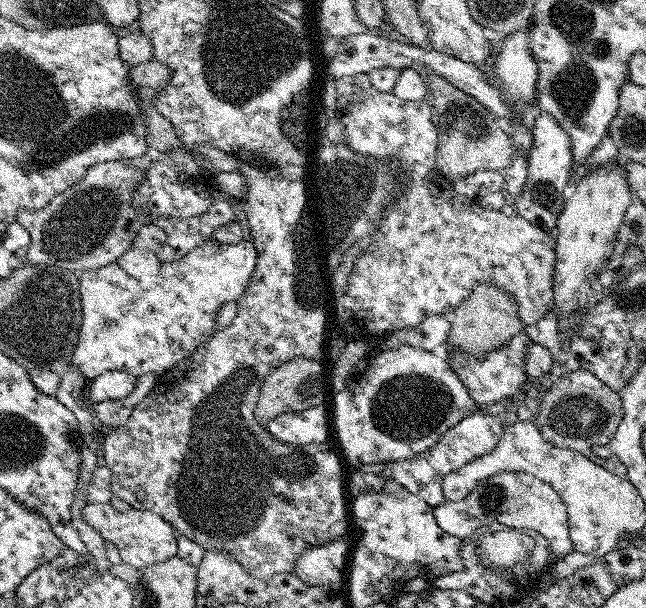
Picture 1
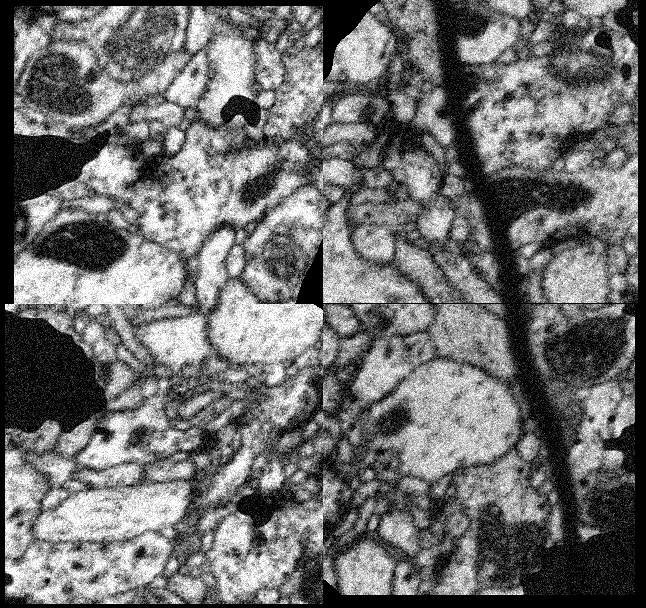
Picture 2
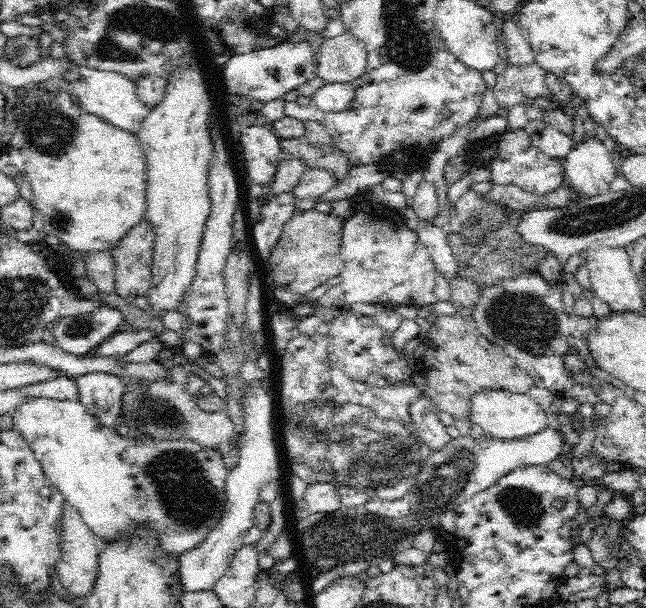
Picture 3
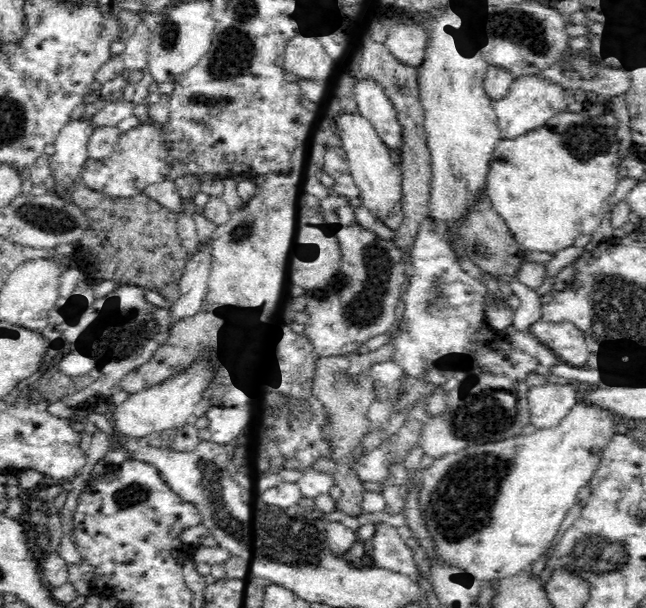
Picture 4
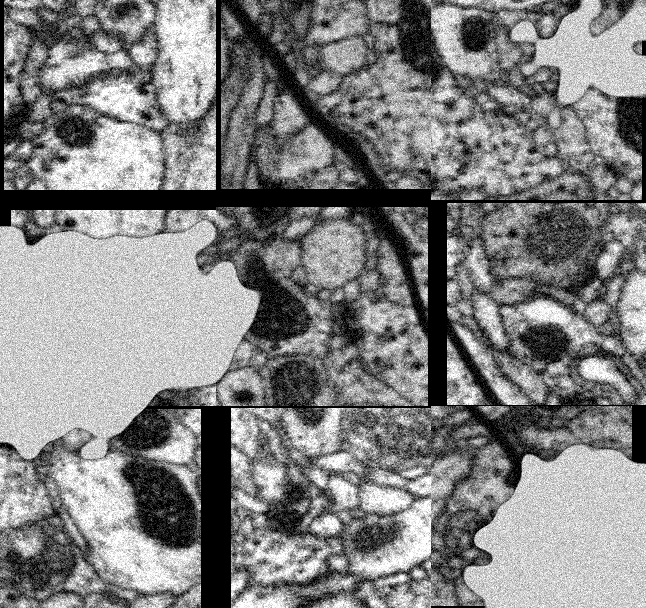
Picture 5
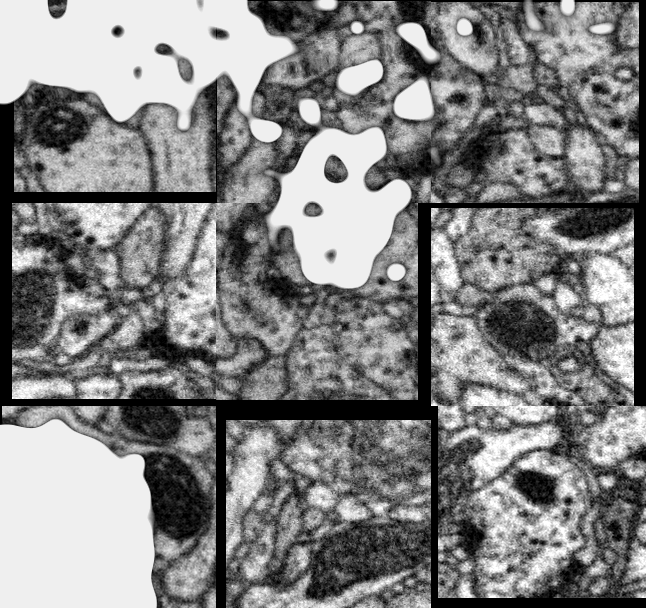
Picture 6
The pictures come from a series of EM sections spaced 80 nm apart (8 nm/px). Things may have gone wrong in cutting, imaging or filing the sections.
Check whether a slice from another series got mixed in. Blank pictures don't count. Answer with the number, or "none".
1

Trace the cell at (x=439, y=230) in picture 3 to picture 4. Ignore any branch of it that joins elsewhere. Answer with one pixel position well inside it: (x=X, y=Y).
(x=191, y=288)

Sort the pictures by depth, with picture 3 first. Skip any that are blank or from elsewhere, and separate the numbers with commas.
3, 6, 4, 5, 2

